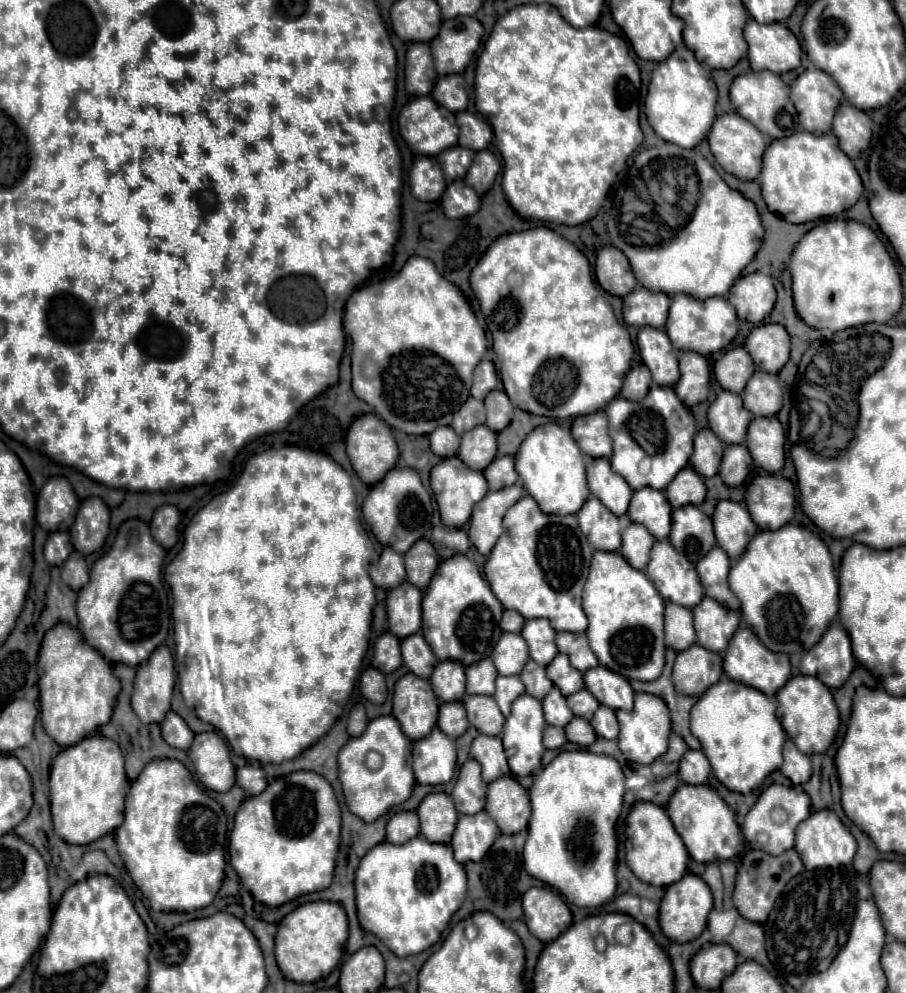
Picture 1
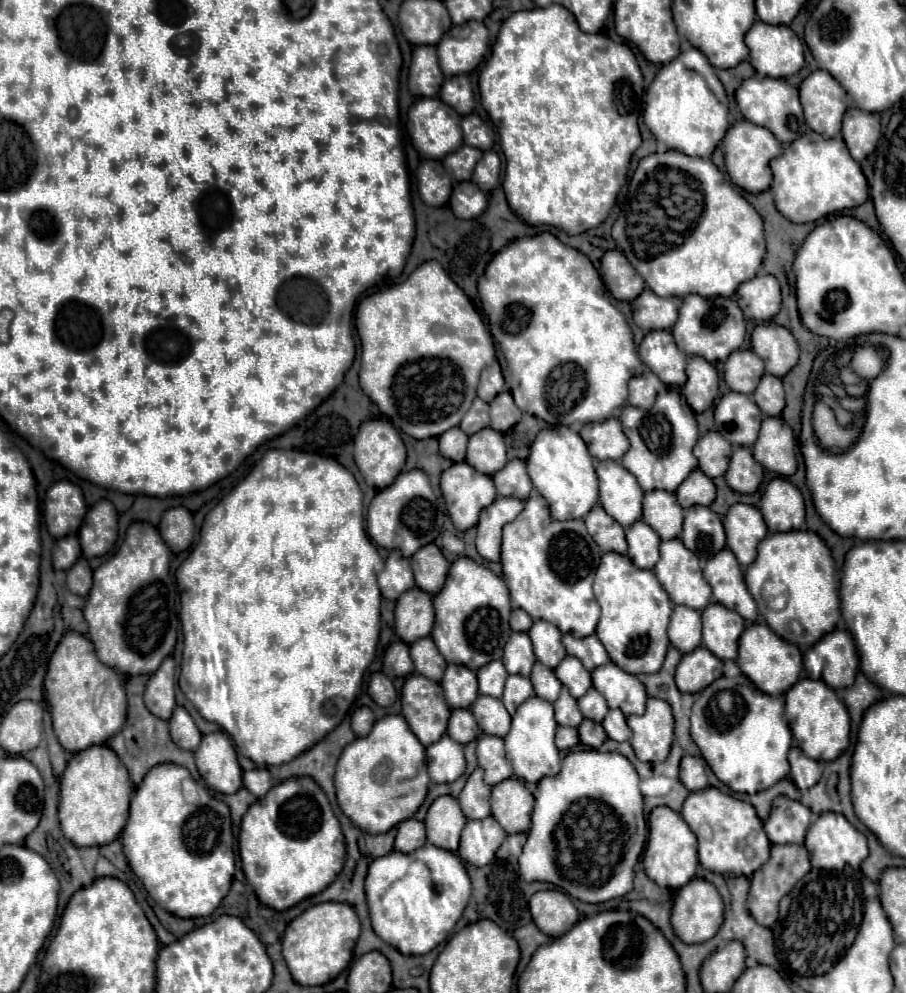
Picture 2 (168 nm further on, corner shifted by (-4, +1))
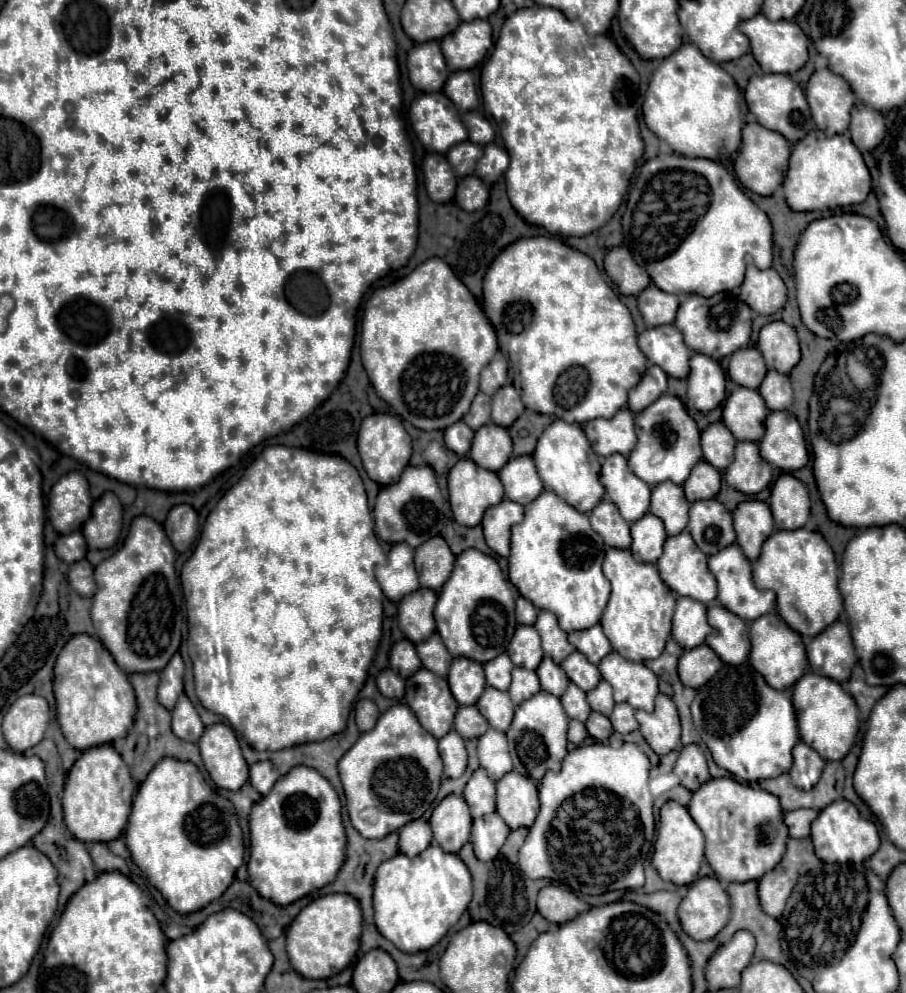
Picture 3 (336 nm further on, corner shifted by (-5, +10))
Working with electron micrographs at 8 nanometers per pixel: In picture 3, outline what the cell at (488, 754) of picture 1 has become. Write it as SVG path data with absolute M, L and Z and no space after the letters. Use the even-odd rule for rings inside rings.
M487 729L485 735L479 737L477 757L481 767L487 769L487 775L493 781L499 781L505 773L513 769L511 757L507 753L507 737L497 729Z

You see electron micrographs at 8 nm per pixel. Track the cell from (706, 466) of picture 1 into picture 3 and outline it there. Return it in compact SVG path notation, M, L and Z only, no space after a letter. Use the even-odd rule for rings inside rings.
M711 423L701 433L701 449L703 459L711 463L715 469L725 471L733 461L733 449L735 449L735 437L731 437L731 431L721 423Z

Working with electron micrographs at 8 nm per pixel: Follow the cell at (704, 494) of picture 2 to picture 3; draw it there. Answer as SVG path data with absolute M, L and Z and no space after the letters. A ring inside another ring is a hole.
M705 461L697 463L691 469L689 479L683 483L683 491L685 497L693 503L699 499L707 499L707 497L715 497L719 493L721 487L721 475L715 467L707 465Z

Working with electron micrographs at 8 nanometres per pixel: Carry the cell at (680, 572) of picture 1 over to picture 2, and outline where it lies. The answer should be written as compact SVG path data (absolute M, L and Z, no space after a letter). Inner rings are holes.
M680 538L662 542L660 560L654 572L674 604L704 610L712 602L712 590L704 580L700 562L682 546Z

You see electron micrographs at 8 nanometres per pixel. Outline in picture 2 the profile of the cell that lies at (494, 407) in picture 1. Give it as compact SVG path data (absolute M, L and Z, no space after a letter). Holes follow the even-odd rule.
M508 390L498 394L490 402L490 428L498 430L498 432L508 432L510 428L514 428L518 424L520 418L522 418L522 412L514 404L512 394Z

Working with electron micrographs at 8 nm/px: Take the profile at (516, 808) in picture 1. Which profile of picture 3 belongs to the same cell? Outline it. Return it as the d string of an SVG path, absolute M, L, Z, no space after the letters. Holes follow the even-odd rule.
M515 771L497 781L497 813L511 829L531 827L539 811L537 787Z

